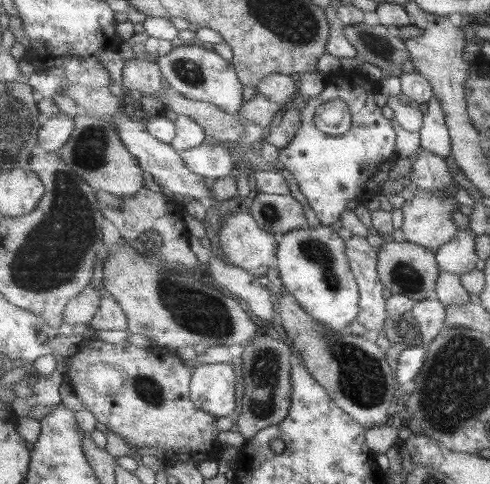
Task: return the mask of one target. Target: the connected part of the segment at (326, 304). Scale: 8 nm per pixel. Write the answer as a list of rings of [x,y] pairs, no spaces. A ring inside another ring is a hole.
[[[322,223],[315,229],[295,229],[285,234],[279,243],[277,262],[283,289],[292,293],[307,313],[333,331],[347,332],[349,323],[357,320],[360,312],[360,287],[346,255],[346,241],[339,237],[339,233]]]

